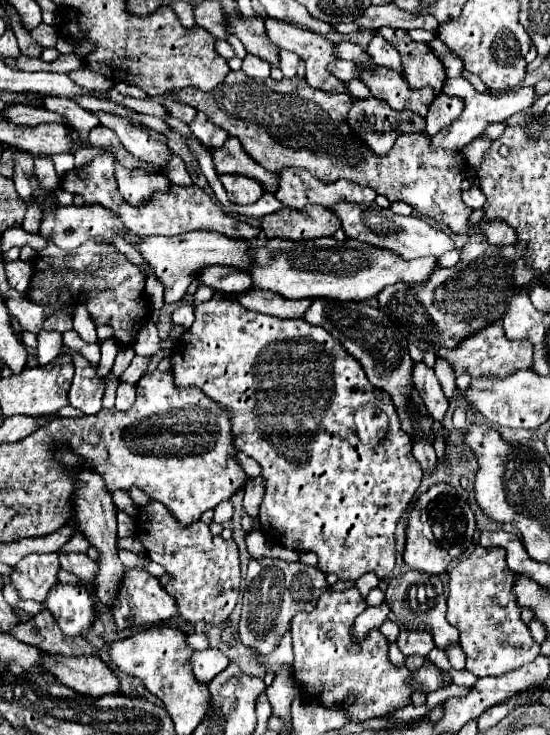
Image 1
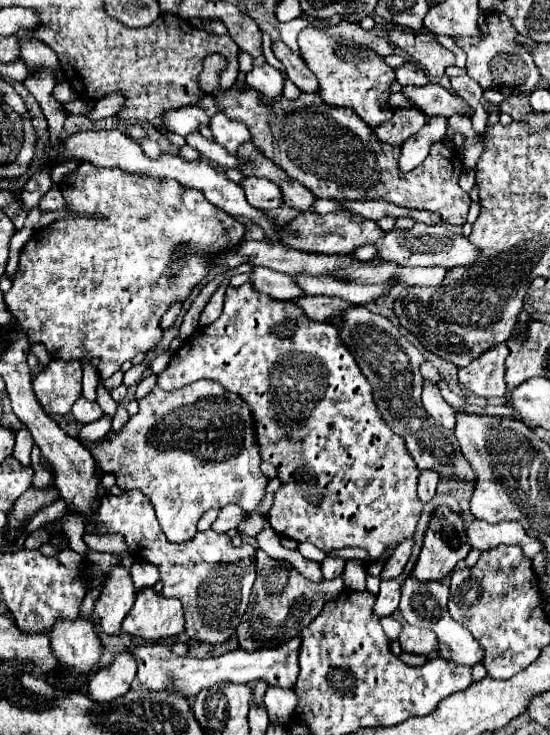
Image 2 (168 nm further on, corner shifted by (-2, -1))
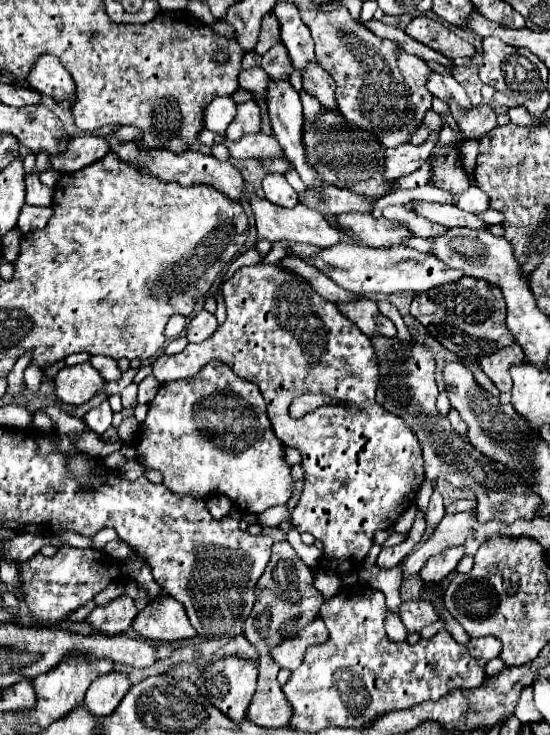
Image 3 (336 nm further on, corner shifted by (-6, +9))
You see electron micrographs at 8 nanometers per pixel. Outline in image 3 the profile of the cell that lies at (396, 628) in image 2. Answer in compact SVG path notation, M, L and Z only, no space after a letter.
M401 563L395 565L393 569L381 569L377 565L373 567L363 567L359 571L359 582L364 588L383 591L387 597L387 607L391 611L399 611L401 605L400 588L403 581L403 571Z

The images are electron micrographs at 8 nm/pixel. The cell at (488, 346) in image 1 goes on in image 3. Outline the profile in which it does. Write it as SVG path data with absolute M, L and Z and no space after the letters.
M515 343L509 349L501 349L489 357L483 357L479 363L483 371L487 373L487 377L497 385L497 389L501 393L507 393L513 389L509 367L525 363L525 355L523 355L523 349Z

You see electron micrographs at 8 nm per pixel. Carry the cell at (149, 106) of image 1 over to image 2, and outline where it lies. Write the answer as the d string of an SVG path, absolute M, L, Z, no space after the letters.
M181 107L181 109L169 109L163 113L163 125L171 133L189 135L199 129L199 125L207 125L209 117L199 107Z

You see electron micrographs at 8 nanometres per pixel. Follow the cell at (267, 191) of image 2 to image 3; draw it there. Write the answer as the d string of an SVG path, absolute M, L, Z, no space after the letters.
M269 173L263 179L263 191L265 191L265 197L279 207L291 209L299 203L299 195L295 193L295 189L287 183L287 179L281 173Z

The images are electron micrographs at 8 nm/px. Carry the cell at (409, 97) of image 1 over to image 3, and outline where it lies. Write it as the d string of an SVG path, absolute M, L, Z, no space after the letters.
M449 105L453 117L457 119L465 139L481 139L485 137L493 125L497 125L497 115L491 107L473 107L469 109L469 113L461 113L461 109L457 109L457 105Z

